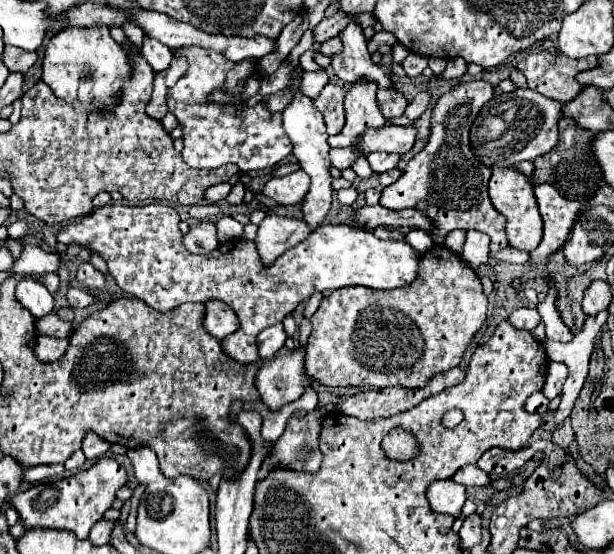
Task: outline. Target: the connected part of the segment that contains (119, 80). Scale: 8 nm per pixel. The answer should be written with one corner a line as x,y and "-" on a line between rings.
65,27
51,37
43,59
43,81
61,99
75,101
93,111
111,105
129,77
129,59
119,43
113,41
107,27

